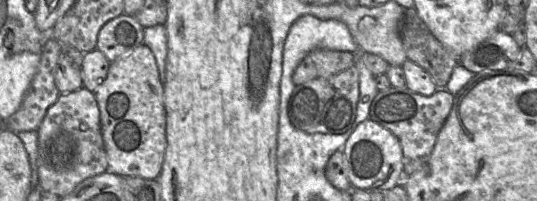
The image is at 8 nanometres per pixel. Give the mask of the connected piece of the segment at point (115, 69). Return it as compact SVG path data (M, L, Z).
M145 44L112 61L104 82L94 91L100 110L101 133L107 155L108 170L120 176L157 179L163 168L167 147L167 115L164 103L164 85L152 50Z

